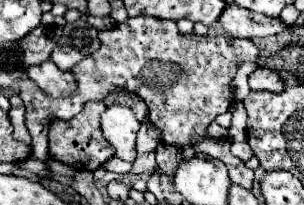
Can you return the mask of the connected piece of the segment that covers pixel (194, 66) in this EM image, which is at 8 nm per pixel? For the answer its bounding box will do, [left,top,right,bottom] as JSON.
[20,17,260,189]

